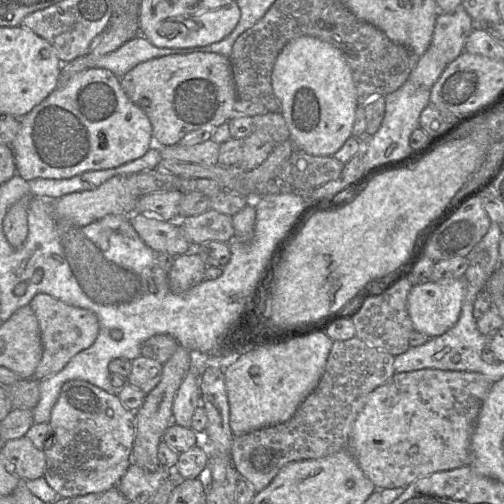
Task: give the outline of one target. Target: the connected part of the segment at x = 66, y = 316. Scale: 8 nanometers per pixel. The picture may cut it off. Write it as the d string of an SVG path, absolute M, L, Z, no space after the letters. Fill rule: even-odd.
M37 294L29 305L39 322L43 345L43 355L34 373L34 378L41 381L63 370L76 354L93 345L100 326L92 311L70 306L49 294Z

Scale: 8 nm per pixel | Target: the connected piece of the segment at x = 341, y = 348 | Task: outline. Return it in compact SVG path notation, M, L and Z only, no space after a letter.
M358 337L333 341L324 373L316 388L305 398L295 414L286 422L267 426L240 436L234 436L231 459L240 477L249 481L256 493L266 488L279 471L289 462L317 459L347 448L354 422L369 394L394 374L394 356L371 347Z

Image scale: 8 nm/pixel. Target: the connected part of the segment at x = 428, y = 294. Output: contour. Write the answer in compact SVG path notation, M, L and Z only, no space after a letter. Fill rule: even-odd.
M463 278L449 282L429 280L413 285L408 295L407 308L415 331L422 332L431 338L444 334L458 321L465 294L466 289Z

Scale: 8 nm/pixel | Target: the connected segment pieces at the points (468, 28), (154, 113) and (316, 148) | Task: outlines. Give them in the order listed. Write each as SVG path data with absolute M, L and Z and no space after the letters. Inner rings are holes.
M462 6L451 13L439 13L430 46L441 52L448 65L464 51L473 29L473 19Z
M212 52L171 54L138 64L120 78L120 84L131 102L139 106L152 125L154 145L170 146L180 142L189 132L202 127L219 127L232 118L237 94L230 59Z
M311 36L292 39L276 58L271 83L296 150L333 156L352 135L357 90L348 63L332 44Z

